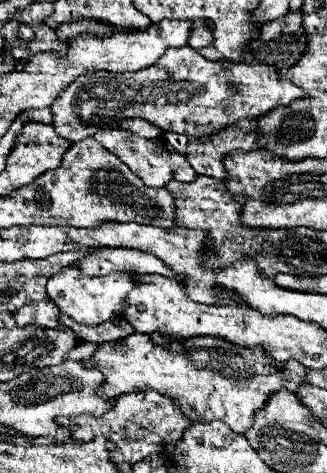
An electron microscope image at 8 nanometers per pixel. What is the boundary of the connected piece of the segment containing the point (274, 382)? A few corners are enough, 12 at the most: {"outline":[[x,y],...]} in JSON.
{"outline":[[134,333],[92,357],[102,397],[154,389],[192,421],[252,427],[308,369],[222,337]]}

